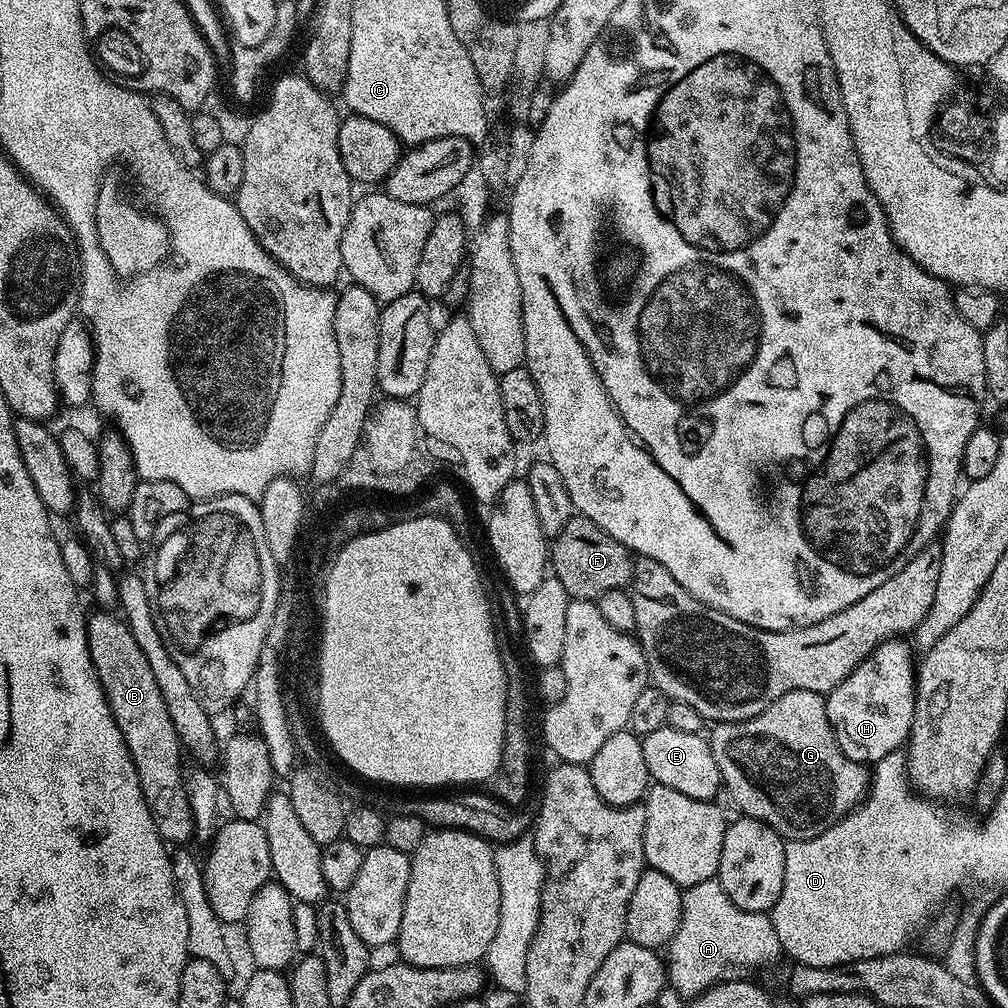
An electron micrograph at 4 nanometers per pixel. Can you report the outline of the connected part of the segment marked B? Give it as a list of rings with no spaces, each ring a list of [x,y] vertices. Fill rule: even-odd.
[[[96,610],[93,616],[91,613],[87,617],[92,665],[138,770],[138,782],[158,834],[169,845],[184,846],[192,832],[197,831],[197,826],[192,819],[192,803],[188,801],[190,788],[184,785],[184,768],[180,765],[180,735],[174,730],[174,722],[170,722],[168,707],[162,702],[162,690],[158,690],[158,682],[154,682],[146,654],[142,654],[138,642],[134,642],[134,634],[130,634],[127,623],[119,615],[111,616],[110,613]]]

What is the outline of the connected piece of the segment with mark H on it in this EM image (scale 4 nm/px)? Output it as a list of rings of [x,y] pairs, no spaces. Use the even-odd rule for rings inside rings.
[[[904,638],[883,640],[833,692],[827,693],[828,721],[836,732],[838,746],[844,751],[846,758],[854,762],[865,766],[876,765],[882,758],[897,751],[912,731],[912,719],[916,709],[916,672],[914,660],[912,664],[912,652],[906,641]]]

